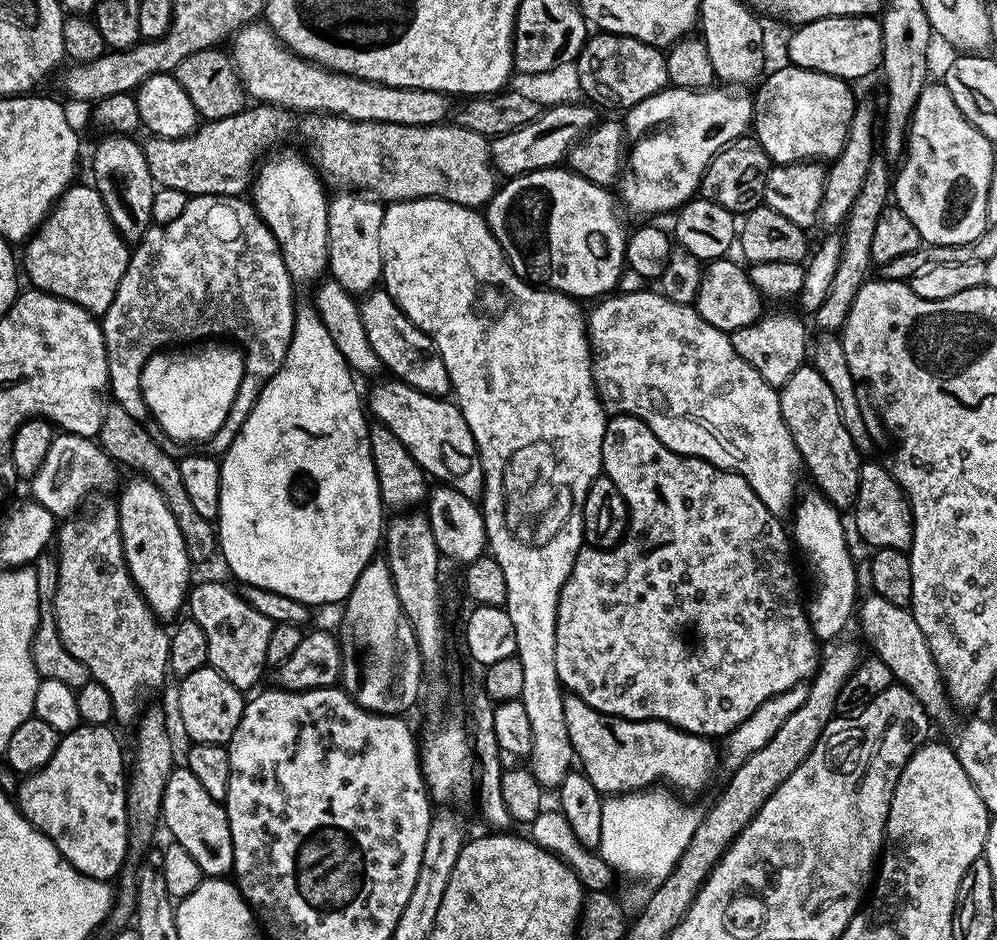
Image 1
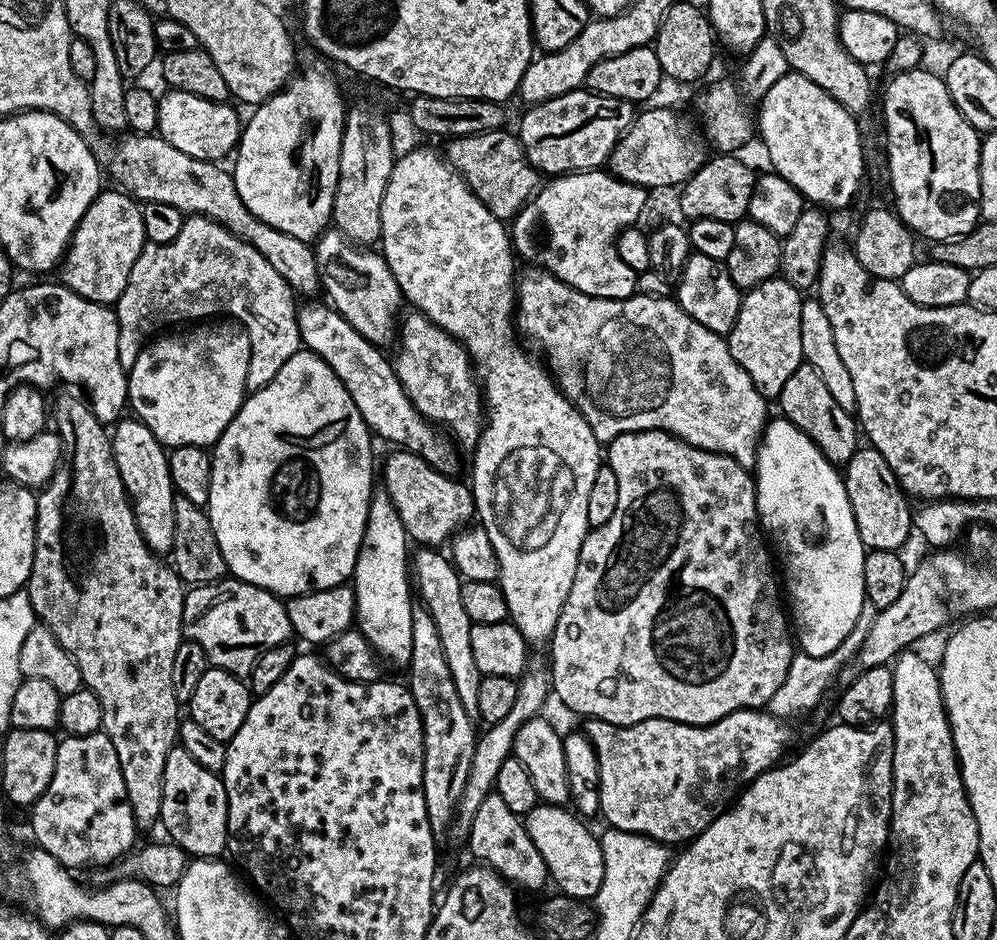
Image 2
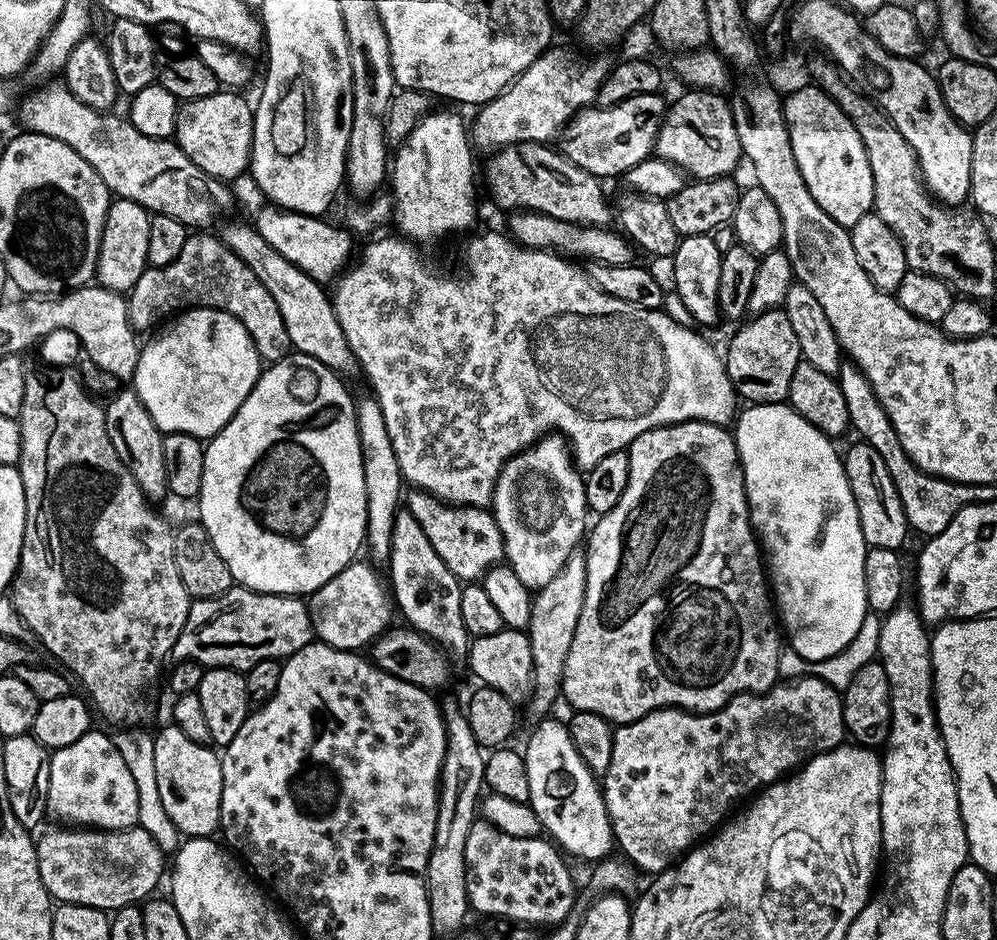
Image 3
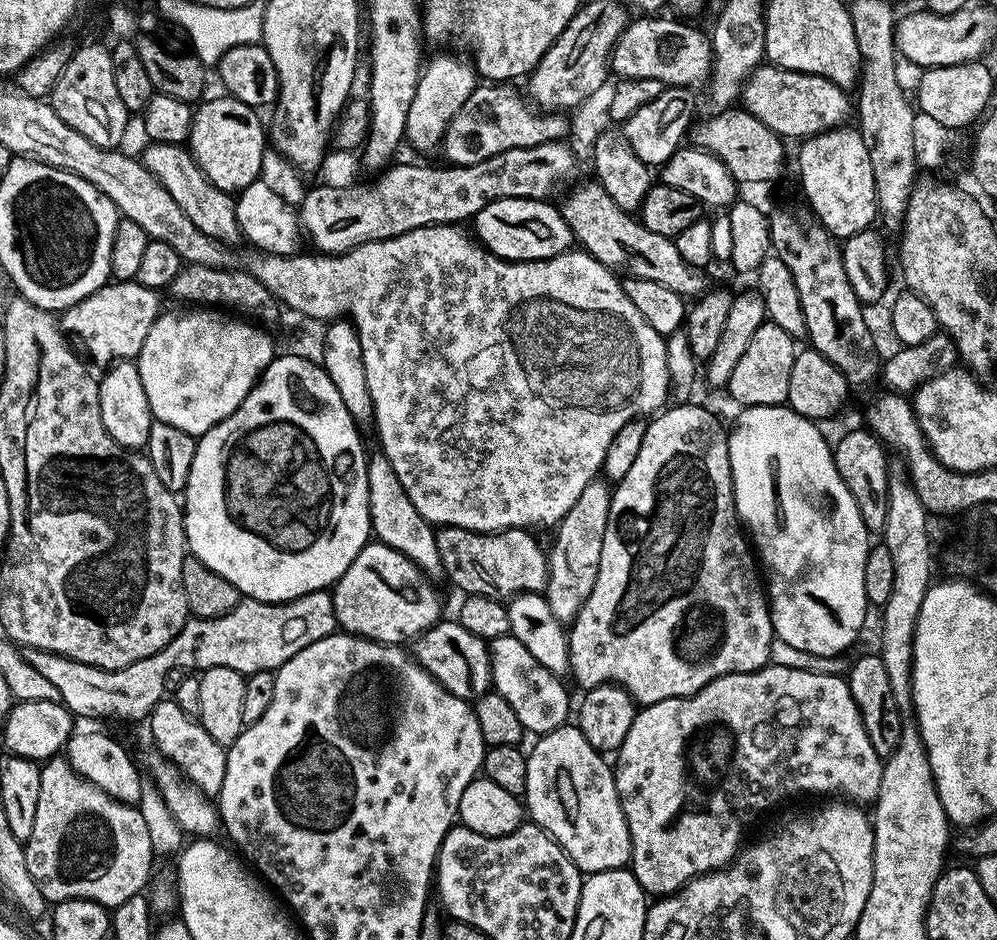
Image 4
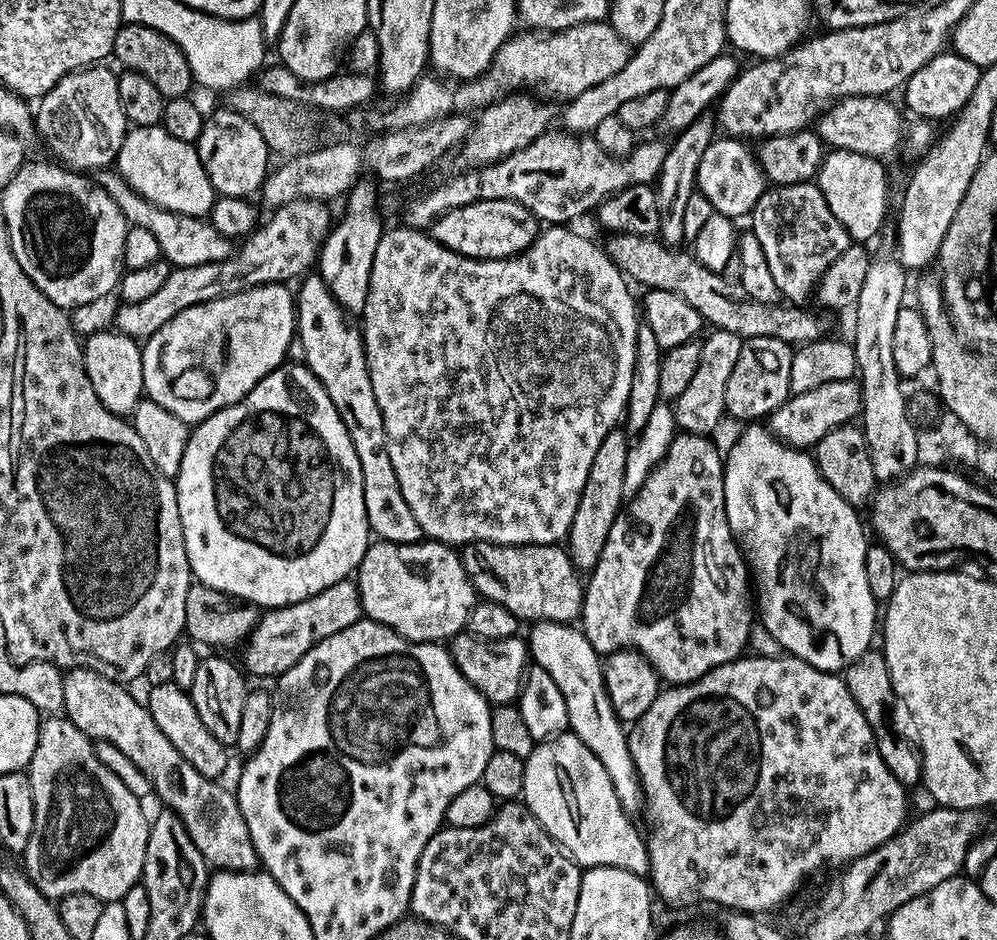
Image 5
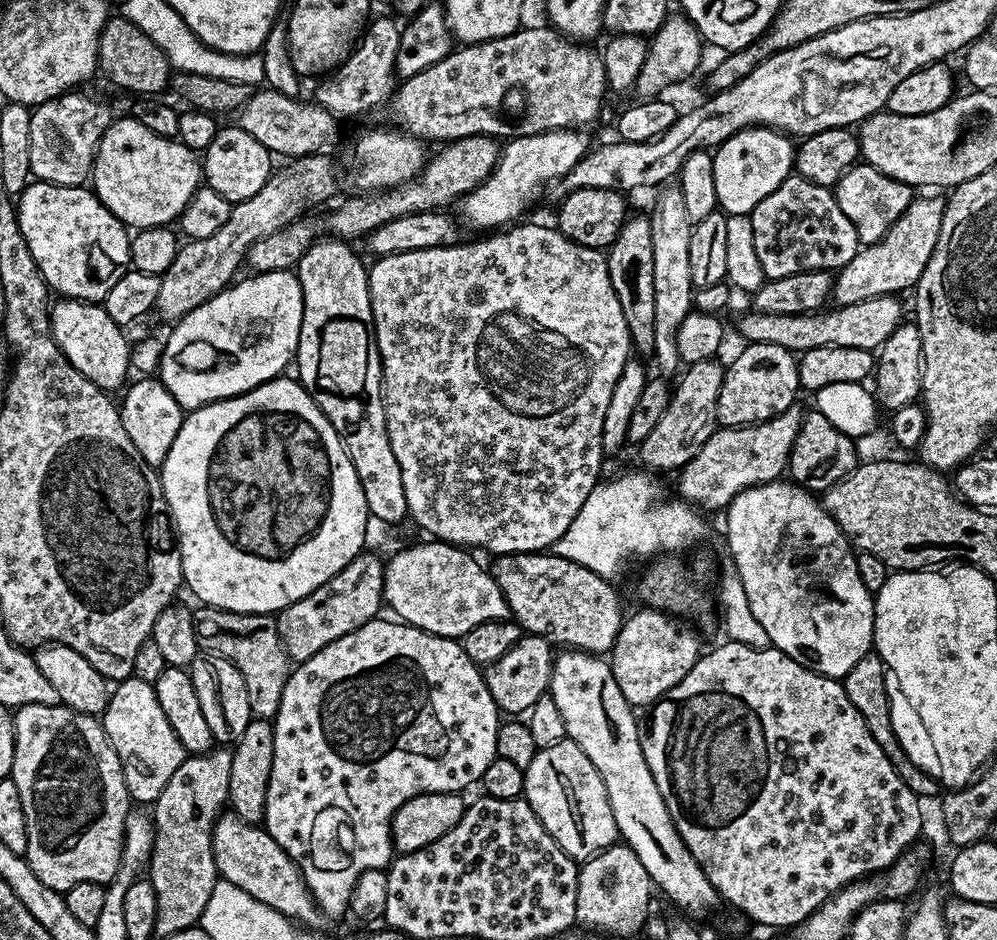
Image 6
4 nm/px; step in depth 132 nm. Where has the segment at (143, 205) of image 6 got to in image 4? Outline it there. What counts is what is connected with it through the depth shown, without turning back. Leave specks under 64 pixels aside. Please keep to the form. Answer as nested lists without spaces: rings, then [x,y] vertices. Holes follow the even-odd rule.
[[[149,143],[147,147],[144,156],[142,155],[146,170],[150,170],[150,174],[154,174],[158,182],[162,182],[162,186],[166,186],[170,198],[174,198],[174,202],[182,206],[182,214],[186,214],[186,218],[190,218],[190,222],[194,222],[194,226],[198,226],[202,234],[214,238],[220,244],[233,246],[232,244],[241,243],[242,235],[233,193],[218,190],[218,186],[214,186],[214,182],[210,182],[203,170],[196,165],[196,159],[187,147],[153,143]]]

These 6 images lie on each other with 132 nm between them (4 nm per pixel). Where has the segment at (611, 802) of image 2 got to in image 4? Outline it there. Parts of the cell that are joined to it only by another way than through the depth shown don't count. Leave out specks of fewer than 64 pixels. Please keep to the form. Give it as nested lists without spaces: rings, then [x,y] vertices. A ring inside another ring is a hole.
[[[771,662],[753,672],[731,672],[722,678],[714,678],[714,682],[710,682],[693,696],[666,698],[662,702],[643,705],[630,726],[630,734],[626,734],[626,742],[622,742],[614,759],[616,789],[632,843],[630,870],[642,886],[642,890],[652,898],[671,896],[673,892],[690,883],[694,877],[705,876],[707,872],[714,872],[717,868],[724,868],[732,863],[741,851],[740,839],[743,838],[748,824],[754,823],[763,812],[770,811],[775,804],[780,804],[791,796],[804,796],[807,792],[817,792],[818,795],[824,796],[827,792],[836,792],[832,794],[839,794],[861,806],[871,805],[880,792],[884,769],[884,760],[874,750],[874,746],[870,746],[866,726],[862,726],[860,711],[843,675],[794,670],[790,666],[778,666]]]

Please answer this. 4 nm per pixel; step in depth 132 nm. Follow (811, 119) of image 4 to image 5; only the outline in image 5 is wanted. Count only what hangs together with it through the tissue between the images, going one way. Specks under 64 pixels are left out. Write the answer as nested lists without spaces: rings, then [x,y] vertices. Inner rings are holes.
[[[848,96],[845,100],[837,100],[820,113],[814,124],[814,131],[829,149],[841,148],[854,154],[885,158],[900,144],[900,112],[890,101],[891,99],[883,96]]]

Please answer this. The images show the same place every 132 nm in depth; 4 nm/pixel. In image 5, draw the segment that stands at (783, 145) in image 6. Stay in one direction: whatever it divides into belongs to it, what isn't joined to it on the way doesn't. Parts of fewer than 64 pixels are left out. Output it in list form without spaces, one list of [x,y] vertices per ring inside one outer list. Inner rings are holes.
[[[716,138],[698,163],[696,187],[710,202],[713,212],[739,218],[751,213],[761,194],[766,191],[764,170],[760,167],[753,149],[747,148],[740,138]],[[724,139],[724,140],[722,140]]]

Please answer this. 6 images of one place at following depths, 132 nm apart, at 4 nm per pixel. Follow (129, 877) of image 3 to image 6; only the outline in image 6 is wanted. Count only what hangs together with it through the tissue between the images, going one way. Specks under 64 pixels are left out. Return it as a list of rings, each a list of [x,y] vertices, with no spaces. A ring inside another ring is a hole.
[[[23,704],[15,709],[14,762],[10,778],[18,786],[22,798],[22,814],[26,818],[30,870],[47,888],[61,894],[78,882],[109,885],[115,878],[122,858],[124,829],[128,826],[130,797],[114,746],[104,733],[104,725],[95,715],[76,712],[63,704]]]

